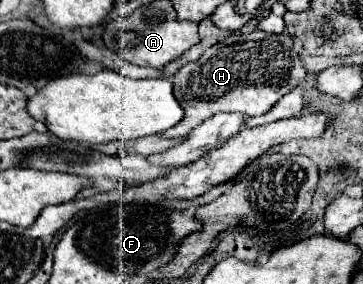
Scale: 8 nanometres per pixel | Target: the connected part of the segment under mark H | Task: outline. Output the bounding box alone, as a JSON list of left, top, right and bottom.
[93,31,305,155]

